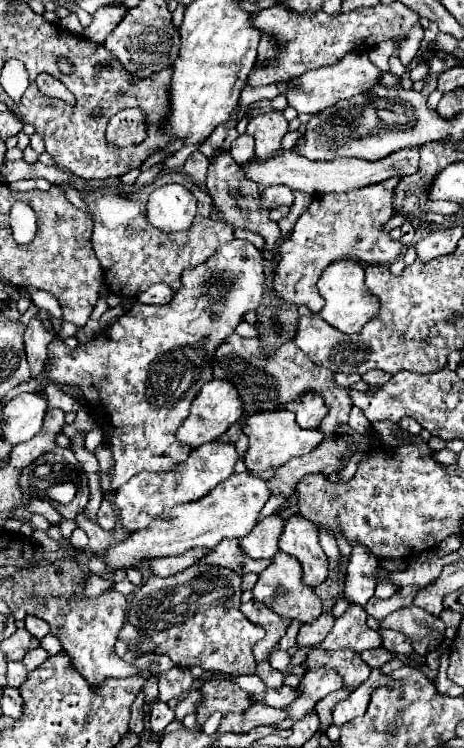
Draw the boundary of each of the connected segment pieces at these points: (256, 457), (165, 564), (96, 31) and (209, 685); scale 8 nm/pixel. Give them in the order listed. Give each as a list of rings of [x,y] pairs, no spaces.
[[[287,409],[255,413],[253,417],[247,419],[245,435],[249,437],[249,451],[245,453],[243,461],[245,461],[247,469],[253,469],[253,471],[281,467],[283,463],[287,463],[293,457],[307,455],[309,451],[319,447],[319,443],[325,439],[325,435],[319,429],[303,429],[303,427],[299,427],[297,421],[295,421],[295,413],[291,413]]]
[[[191,549],[185,555],[177,555],[177,557],[163,557],[163,559],[153,559],[151,561],[151,571],[159,577],[169,577],[175,575],[179,571],[185,571],[187,567],[191,567],[193,563],[197,563],[199,559],[203,559],[209,551],[205,549]]]
[[[109,3],[105,7],[99,7],[93,13],[93,21],[91,25],[85,29],[83,37],[95,41],[95,43],[103,43],[107,39],[107,35],[119,25],[119,21],[123,19],[123,15],[127,13],[127,7],[123,3]]]
[[[207,681],[203,683],[201,691],[203,691],[203,707],[199,707],[197,711],[200,731],[207,717],[215,711],[245,713],[253,705],[253,699],[249,699],[249,693],[229,681]]]

